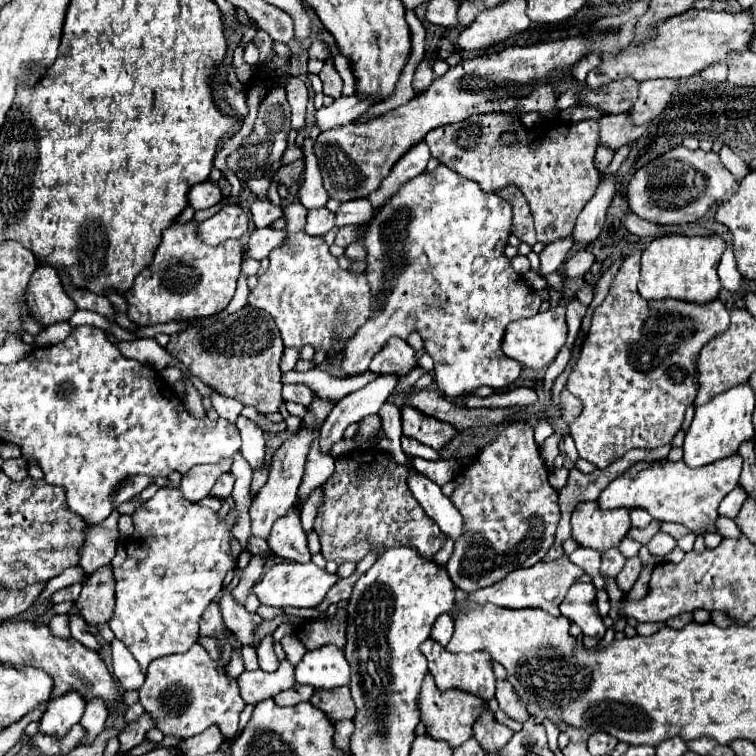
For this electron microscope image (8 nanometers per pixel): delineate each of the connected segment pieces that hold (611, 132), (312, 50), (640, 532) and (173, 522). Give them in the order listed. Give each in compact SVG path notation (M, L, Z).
M627 113L603 115L597 119L597 123L599 123L599 145L609 147L609 149L619 149L619 147L635 141L649 127L649 123L641 125L641 127L633 127Z
M315 41L311 47L309 47L309 57L311 59L321 59L321 61L327 61L329 59L329 47L323 43L323 41Z
M653 520L648 527L644 529L639 529L635 527L631 527L631 529L627 533L627 537L643 544L647 545L647 543L652 539L653 535L659 531L659 526L661 521Z
M163 487L159 489L143 507L133 515L135 533L133 543L139 547L127 547L127 559L121 567L113 571L115 575L115 611L109 621L111 631L117 639L125 643L131 655L141 665L141 671L147 671L147 665L163 655L185 653L199 639L199 619L207 605L221 593L223 579L229 569L235 567L231 555L231 527L237 519L235 509L229 511L225 519L219 519L217 513L199 515L201 507L187 501L179 489Z

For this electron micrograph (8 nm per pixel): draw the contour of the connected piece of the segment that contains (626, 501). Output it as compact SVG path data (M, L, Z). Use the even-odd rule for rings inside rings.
M729 455L725 459L719 459L717 463L709 463L705 467L689 467L683 459L681 461L639 461L633 463L623 475L619 475L615 481L609 483L609 487L599 495L601 509L615 509L615 507L643 507L651 513L653 519L661 521L673 521L689 527L695 535L703 535L707 531L715 529L717 519L717 507L721 499L733 491L739 483L743 459L741 455Z

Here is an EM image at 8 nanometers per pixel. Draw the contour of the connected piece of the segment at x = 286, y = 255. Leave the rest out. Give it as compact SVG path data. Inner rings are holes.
M305 231L287 235L285 243L271 251L269 261L267 273L259 277L257 287L249 293L249 305L267 311L275 319L285 347L303 349L311 345L313 349L325 349L329 357L329 351L333 351L333 335L337 333L337 311L341 311L341 307L345 315L341 335L345 335L345 341L369 319L371 303L367 275L341 269L321 235L311 237Z

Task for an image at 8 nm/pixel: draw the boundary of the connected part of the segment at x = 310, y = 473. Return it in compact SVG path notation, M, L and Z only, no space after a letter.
M315 435L313 443L311 443L311 451L307 455L307 465L305 465L305 475L303 475L303 483L299 487L299 497L301 503L307 501L307 497L311 495L311 491L319 485L323 485L331 473L335 471L335 459L331 455L323 455L319 453L319 445L317 445L319 435Z

